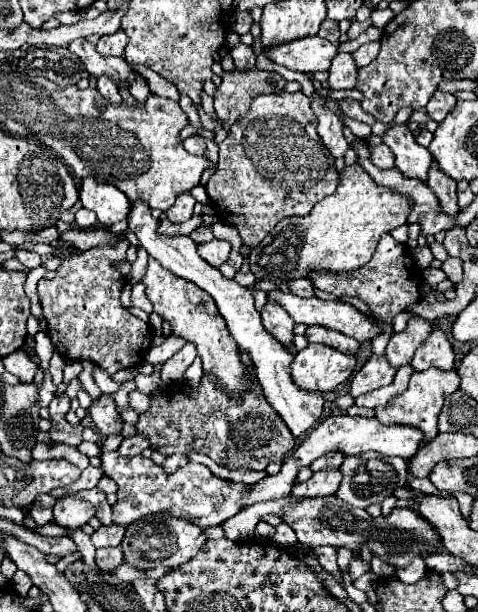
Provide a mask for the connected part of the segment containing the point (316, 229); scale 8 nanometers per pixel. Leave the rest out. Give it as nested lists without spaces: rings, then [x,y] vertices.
[[[359,163],[347,165],[339,173],[339,185],[337,185],[337,191],[333,195],[319,201],[311,209],[309,215],[287,217],[287,219],[279,221],[267,233],[267,237],[255,249],[251,249],[249,267],[251,267],[253,275],[257,277],[255,285],[259,289],[277,289],[279,283],[287,283],[287,281],[293,281],[293,279],[299,279],[299,277],[307,277],[309,269],[349,273],[349,271],[355,271],[355,269],[363,267],[373,257],[381,235],[407,223],[407,217],[409,217],[411,207],[413,207],[411,203],[413,203],[411,197],[407,197],[407,195],[403,195],[395,189],[387,189],[387,187],[377,185]]]

